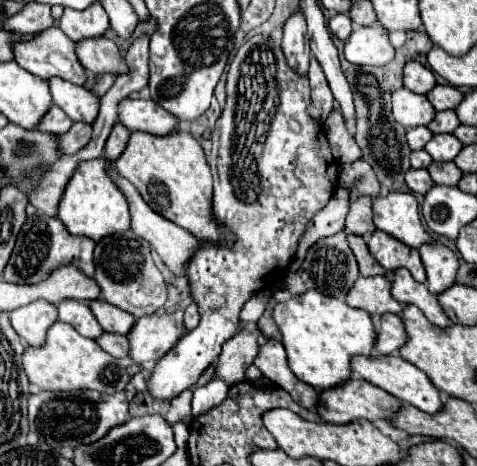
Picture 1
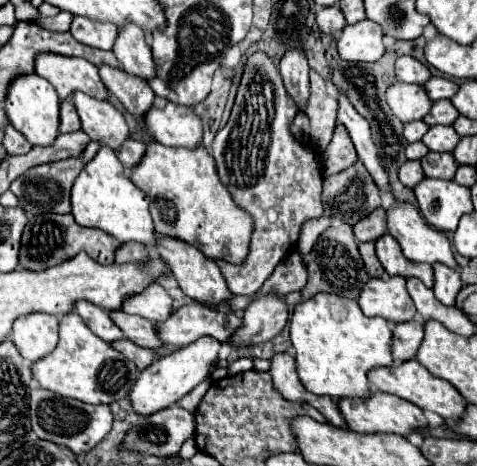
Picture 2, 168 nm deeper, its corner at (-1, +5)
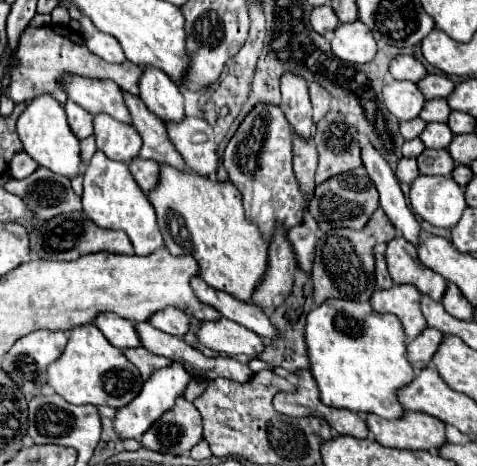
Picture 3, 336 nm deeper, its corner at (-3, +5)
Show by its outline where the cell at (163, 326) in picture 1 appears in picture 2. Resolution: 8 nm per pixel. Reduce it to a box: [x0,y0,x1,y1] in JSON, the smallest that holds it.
[158,303,242,347]

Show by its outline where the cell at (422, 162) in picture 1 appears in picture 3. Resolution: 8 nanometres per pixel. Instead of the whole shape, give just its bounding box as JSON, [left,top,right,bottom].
[402,139,424,157]

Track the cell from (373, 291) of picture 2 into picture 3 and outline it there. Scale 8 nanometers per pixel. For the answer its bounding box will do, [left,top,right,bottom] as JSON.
[370,285,426,339]

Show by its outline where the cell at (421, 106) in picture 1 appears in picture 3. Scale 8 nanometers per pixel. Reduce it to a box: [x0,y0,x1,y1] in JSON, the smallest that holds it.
[384,79,426,121]

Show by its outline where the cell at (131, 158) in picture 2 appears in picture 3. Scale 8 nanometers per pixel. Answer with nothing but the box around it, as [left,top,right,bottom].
[128,157,158,193]

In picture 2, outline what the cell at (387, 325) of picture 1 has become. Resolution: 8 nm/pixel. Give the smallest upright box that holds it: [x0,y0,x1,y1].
[392,319,424,363]

